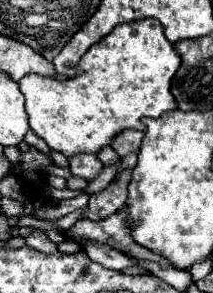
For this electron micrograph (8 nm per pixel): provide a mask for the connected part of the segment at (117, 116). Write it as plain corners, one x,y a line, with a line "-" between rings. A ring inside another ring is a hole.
140,19
118,25
112,33
92,45
78,61
78,71
72,79
58,81
52,77
26,75
18,81
18,85
26,97
26,113
30,117
32,131
42,137
50,149
70,157
78,153
98,153
116,133
124,129
144,131
144,117
160,117
162,113
176,109
174,97
170,93
170,81
178,67
180,55
166,39
162,23
156,19

